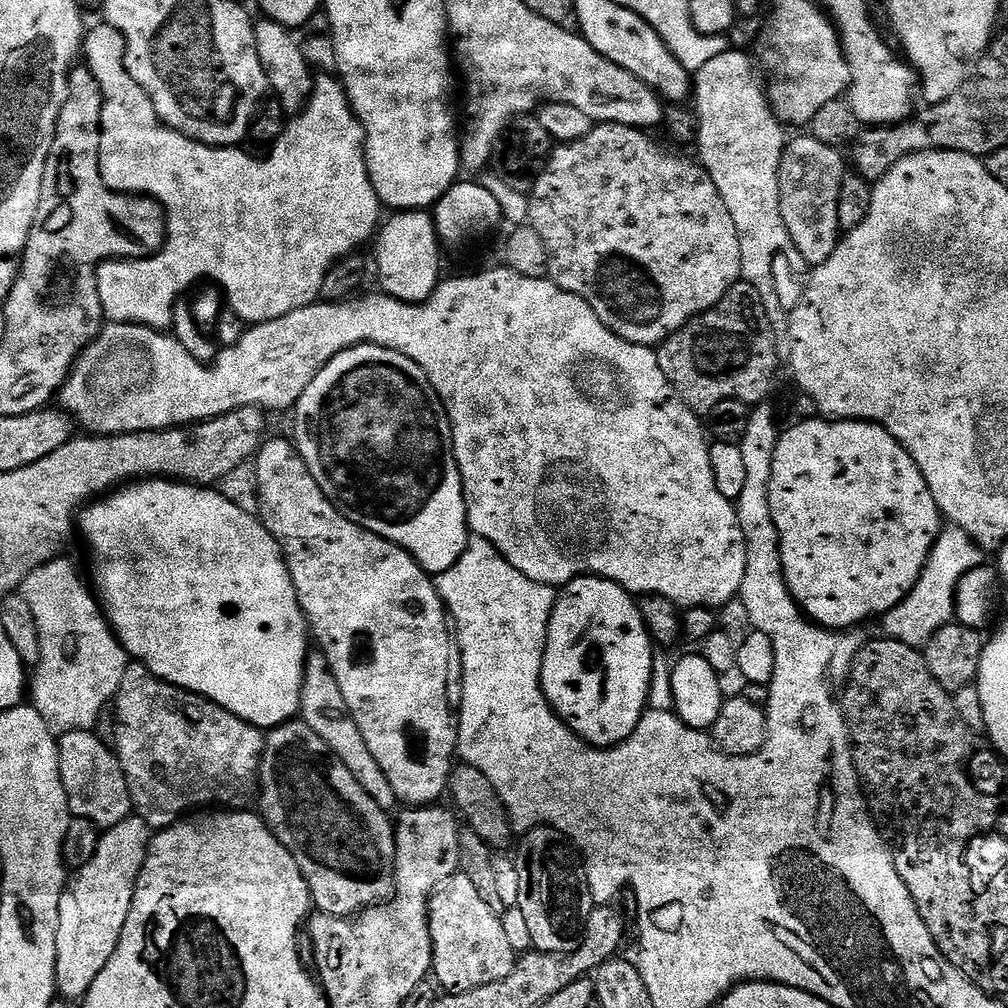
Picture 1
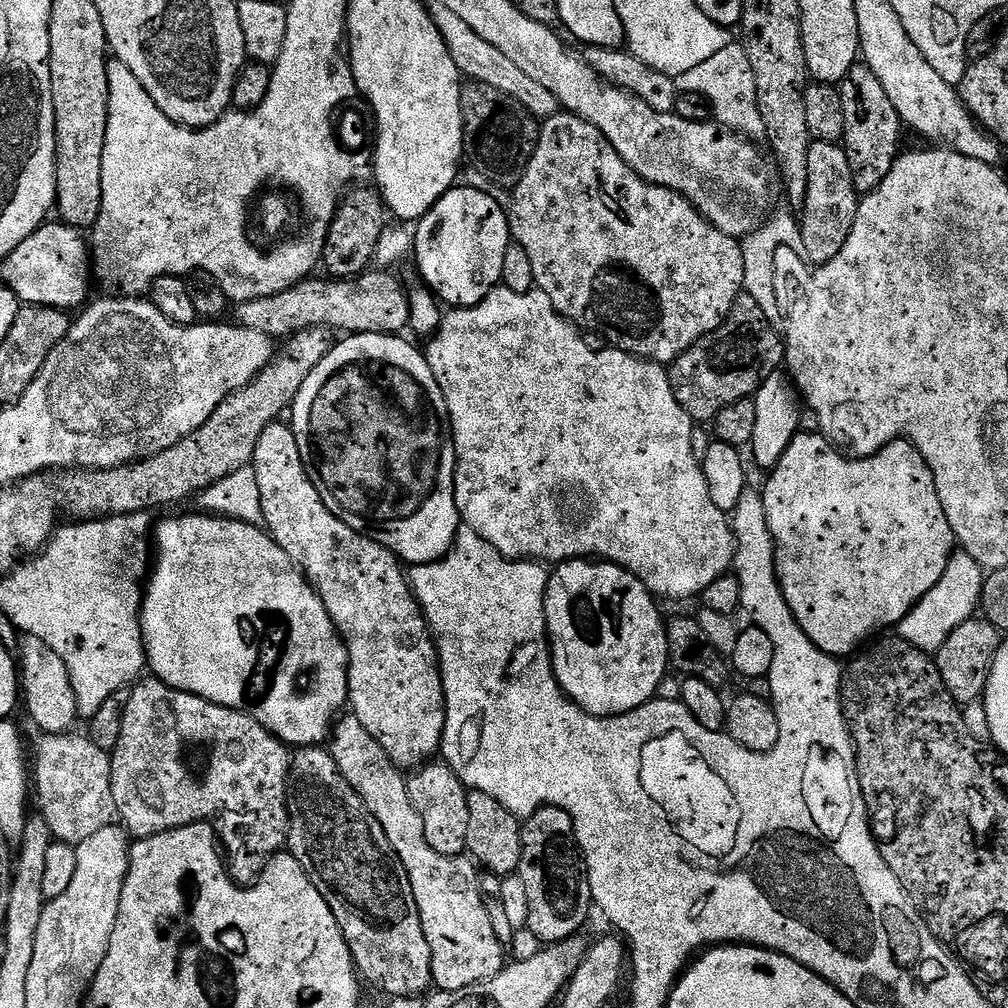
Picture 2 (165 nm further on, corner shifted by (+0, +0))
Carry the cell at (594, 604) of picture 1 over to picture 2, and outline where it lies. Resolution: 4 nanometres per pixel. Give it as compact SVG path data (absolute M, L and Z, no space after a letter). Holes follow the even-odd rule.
M585 558L582 560L565 560L563 564L555 565L548 577L548 589L544 595L544 617L548 623L548 642L552 654L552 669L556 675L556 681L560 689L568 695L568 698L584 712L592 716L621 716L627 712L634 711L638 706L648 703L657 695L660 683L664 675L670 672L670 661L668 658L668 629L665 617L660 617L660 608L657 597L648 591L648 587L634 574L630 574L622 566L610 564L599 558Z

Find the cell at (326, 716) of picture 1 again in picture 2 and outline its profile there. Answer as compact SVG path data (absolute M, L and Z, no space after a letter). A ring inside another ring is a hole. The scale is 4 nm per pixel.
M344 714L335 721L330 733L330 751L342 778L350 782L366 810L374 814L410 878L422 930L432 951L433 985L439 991L453 992L483 980L492 980L506 963L506 948L494 934L494 926L490 926L477 865L464 854L438 854L438 850L426 842L424 817L414 810L414 802L410 802L405 773L396 767L386 750L370 738L366 726L362 726L356 716Z

